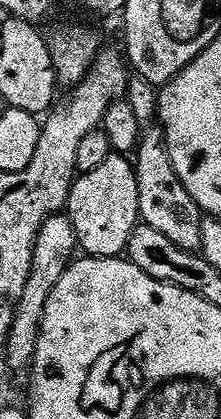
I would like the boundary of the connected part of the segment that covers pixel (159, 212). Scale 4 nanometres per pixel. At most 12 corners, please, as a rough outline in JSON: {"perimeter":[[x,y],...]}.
{"perimeter":[[158,126],[134,165],[142,222],[198,252],[205,216],[179,183]]}

